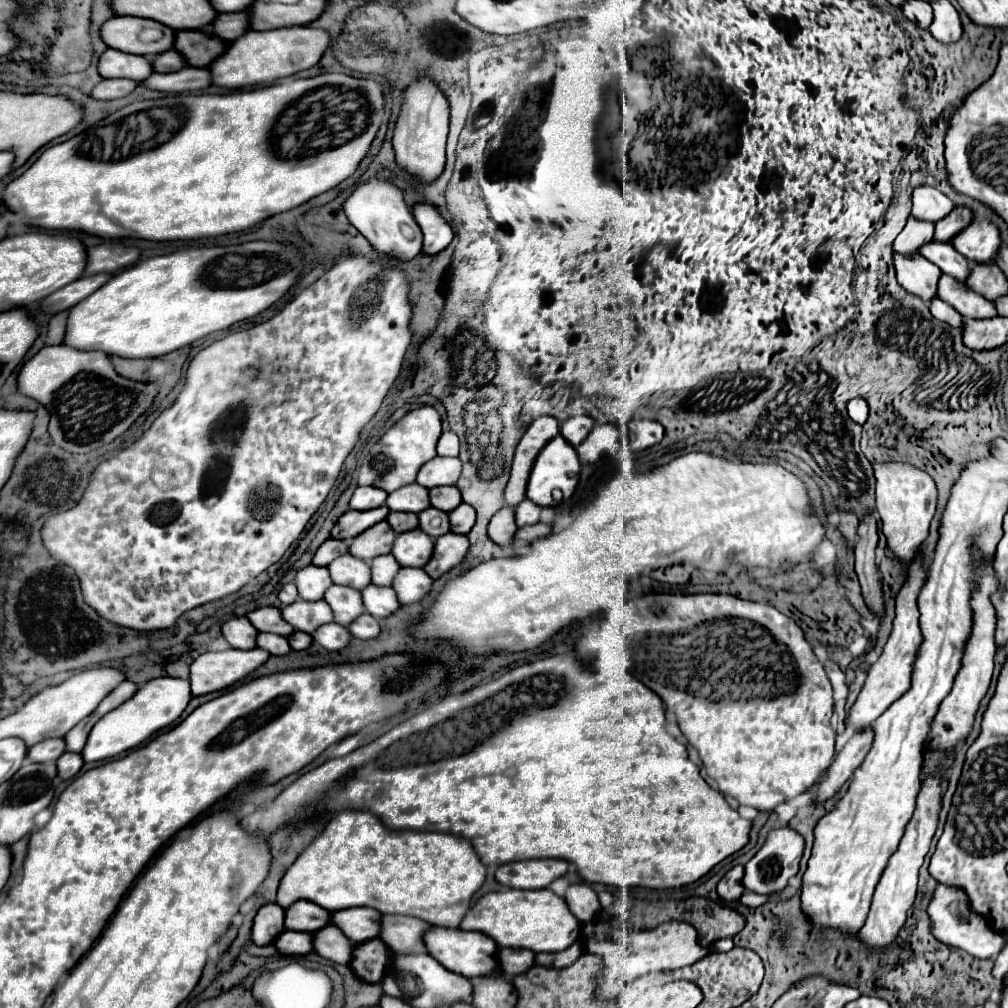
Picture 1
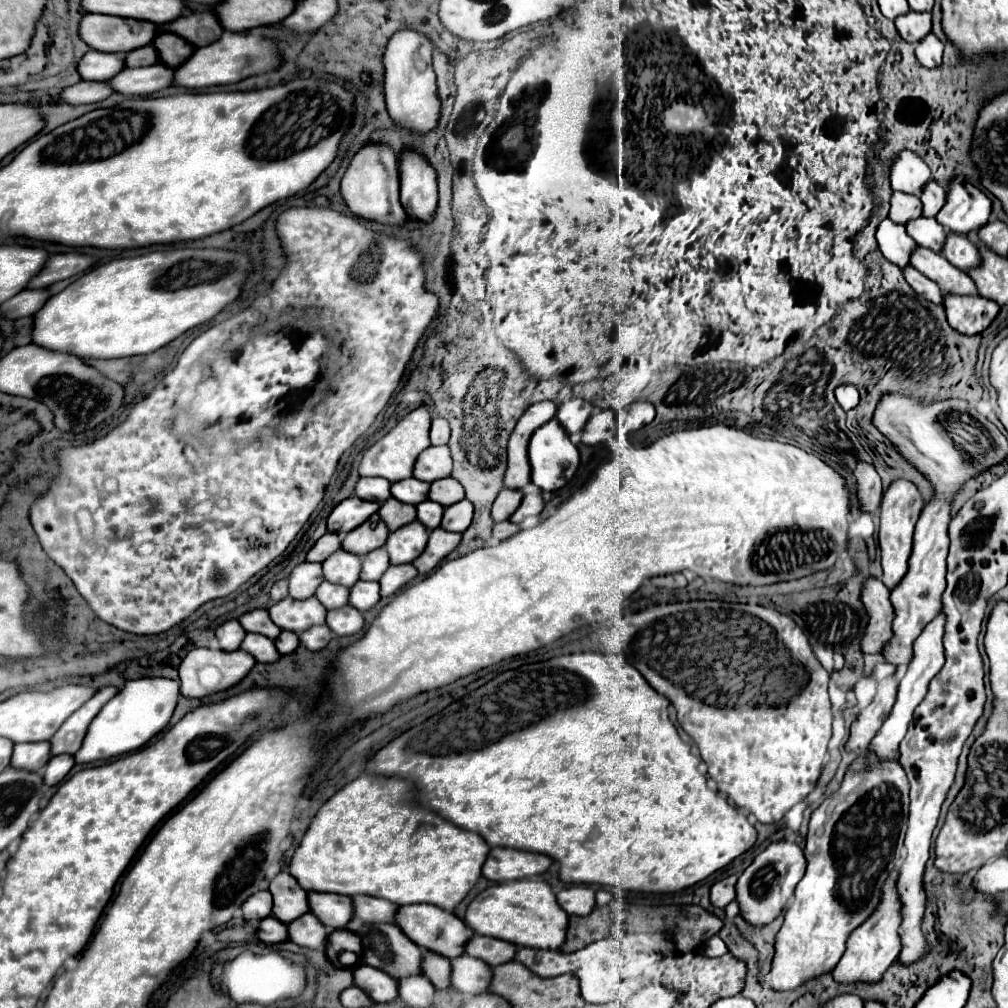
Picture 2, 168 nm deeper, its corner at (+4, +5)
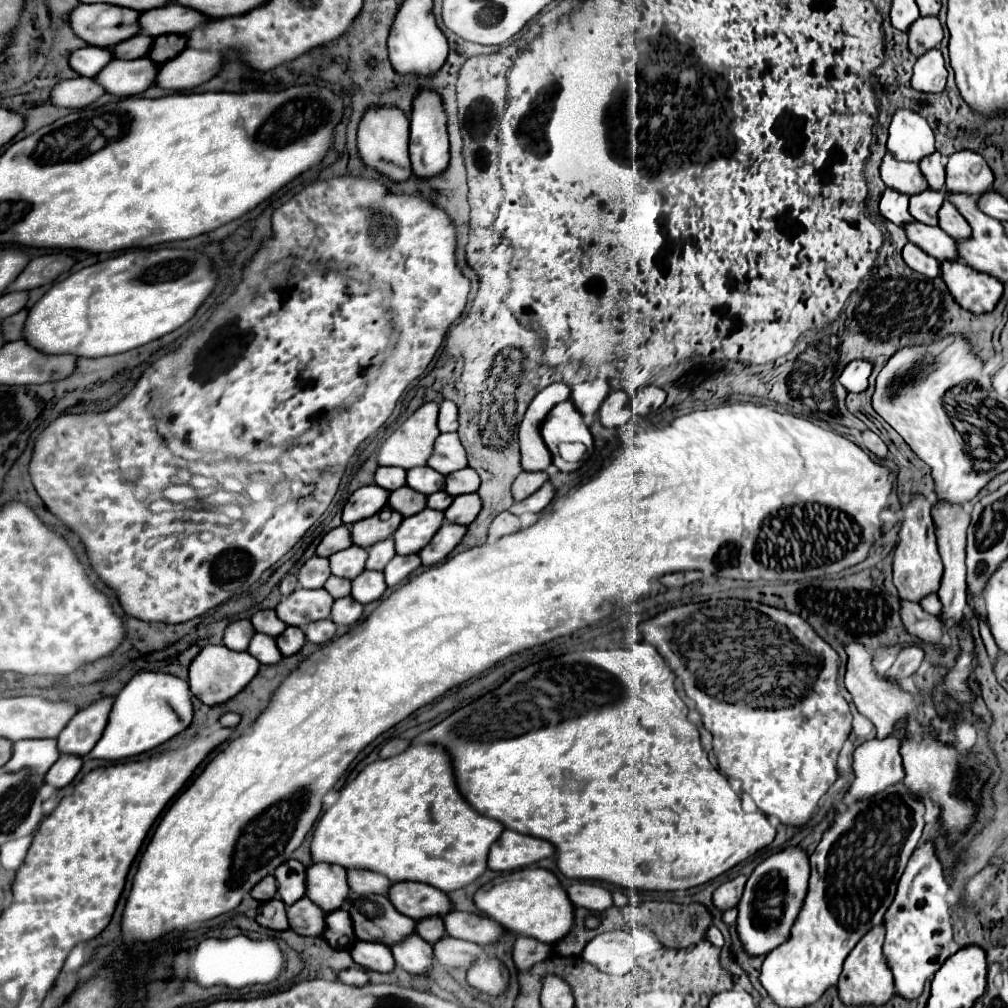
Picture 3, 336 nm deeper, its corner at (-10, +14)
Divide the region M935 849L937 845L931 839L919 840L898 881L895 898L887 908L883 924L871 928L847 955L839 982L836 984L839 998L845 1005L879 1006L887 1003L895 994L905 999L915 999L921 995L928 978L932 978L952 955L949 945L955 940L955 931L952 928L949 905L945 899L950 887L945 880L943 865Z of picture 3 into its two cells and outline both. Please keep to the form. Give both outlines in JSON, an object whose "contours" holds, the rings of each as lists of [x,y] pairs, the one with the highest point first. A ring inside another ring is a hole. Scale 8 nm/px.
{"contours":[[[[931,839],[919,840],[883,920],[886,928],[883,953],[893,972],[895,992],[905,999],[921,995],[928,978],[932,978],[952,955],[949,945],[955,940],[949,905],[945,899],[950,887],[935,849],[937,845]]],[[[885,924],[876,925],[859,940],[858,945],[855,945],[855,948],[847,955],[839,982],[836,984],[839,998],[845,1005],[879,1006],[887,1003],[896,994],[893,972],[883,953],[885,936]]]]}

